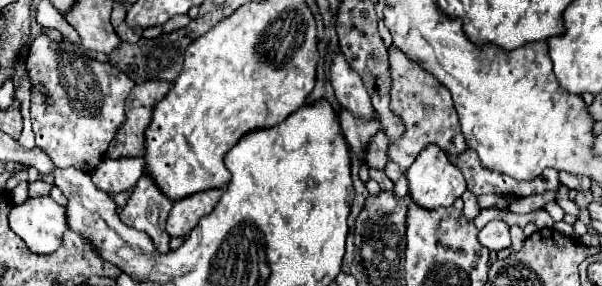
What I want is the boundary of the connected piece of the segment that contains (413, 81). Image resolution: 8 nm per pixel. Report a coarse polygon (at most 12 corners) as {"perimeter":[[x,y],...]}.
{"perimeter":[[389,47],[391,109],[407,127],[389,159],[407,171],[429,143],[467,149],[449,89]]}

